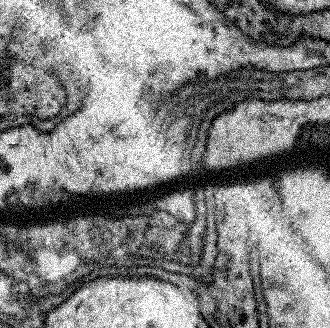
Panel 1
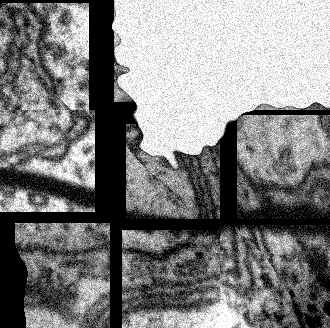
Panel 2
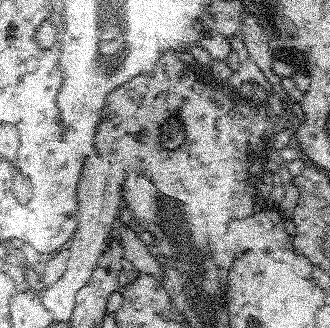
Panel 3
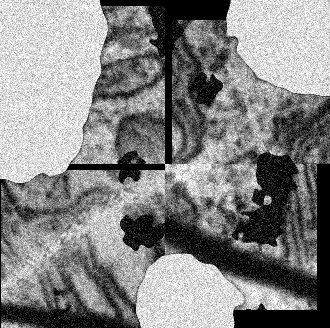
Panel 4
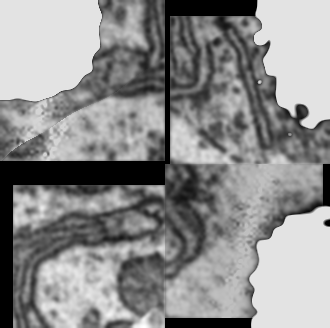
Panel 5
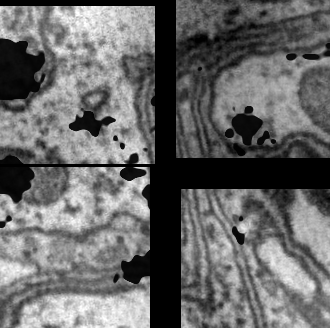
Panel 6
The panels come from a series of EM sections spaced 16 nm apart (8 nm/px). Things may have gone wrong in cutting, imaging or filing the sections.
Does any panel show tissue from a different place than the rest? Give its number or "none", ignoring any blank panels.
3

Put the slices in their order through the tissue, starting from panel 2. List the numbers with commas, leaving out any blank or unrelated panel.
2, 6, 4, 1, 5

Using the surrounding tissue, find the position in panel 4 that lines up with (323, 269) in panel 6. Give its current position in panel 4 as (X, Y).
(126, 295)

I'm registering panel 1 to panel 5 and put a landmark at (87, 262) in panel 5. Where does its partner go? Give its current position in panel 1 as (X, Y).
(262, 120)

